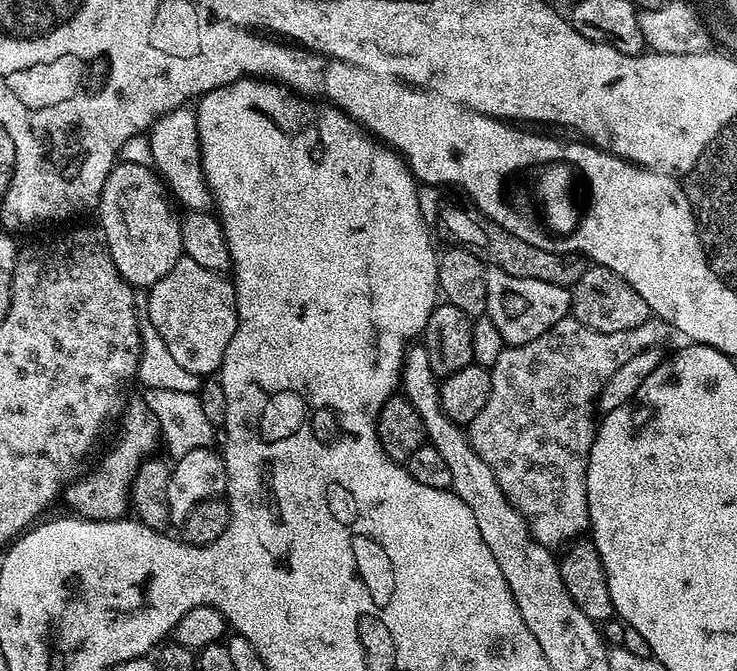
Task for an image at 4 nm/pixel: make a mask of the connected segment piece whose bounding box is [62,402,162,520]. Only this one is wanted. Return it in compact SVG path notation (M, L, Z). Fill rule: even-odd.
M137 402L124 416L120 424L120 437L108 452L108 457L81 480L73 479L65 487L62 500L69 504L77 517L85 520L118 520L129 511L132 483L140 464L153 455L156 443L161 443L158 418L143 402ZM76 480L76 481L75 481ZM73 482L73 484L72 484ZM125 511L125 512L124 512Z

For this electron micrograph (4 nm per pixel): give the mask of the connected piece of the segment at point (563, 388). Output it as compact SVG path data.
M565 318L546 330L546 334L534 338L534 342L505 347L490 369L490 398L486 398L486 406L482 406L478 418L467 425L468 441L478 458L494 470L494 478L506 498L524 515L533 538L542 546L556 550L559 544L567 545L589 531L588 459L596 440L600 391L618 366L630 362L642 350L663 345L668 335L668 325L659 318L617 332L590 330L582 322Z

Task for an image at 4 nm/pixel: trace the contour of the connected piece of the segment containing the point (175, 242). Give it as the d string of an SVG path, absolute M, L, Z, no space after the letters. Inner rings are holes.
M135 160L117 162L102 186L98 201L98 227L104 232L114 258L114 266L133 289L151 290L184 255L180 220L172 217L166 185L147 163Z

